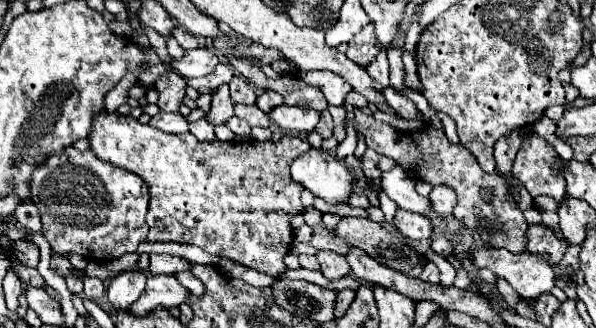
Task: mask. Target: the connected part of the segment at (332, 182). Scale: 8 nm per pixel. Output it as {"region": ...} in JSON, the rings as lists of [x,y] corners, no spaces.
{"region":[[[312,147],[310,151],[306,151],[306,155],[294,159],[290,171],[294,181],[302,183],[316,197],[322,197],[332,205],[348,201],[354,189],[348,167],[324,149]]]}

